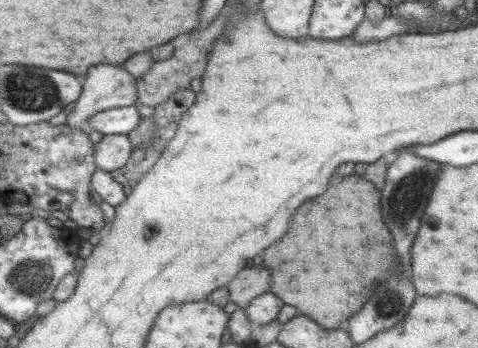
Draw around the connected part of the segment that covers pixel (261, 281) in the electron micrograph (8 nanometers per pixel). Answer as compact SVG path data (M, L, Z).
M262 265L242 268L225 285L228 300L244 309L251 300L269 291L270 274Z

